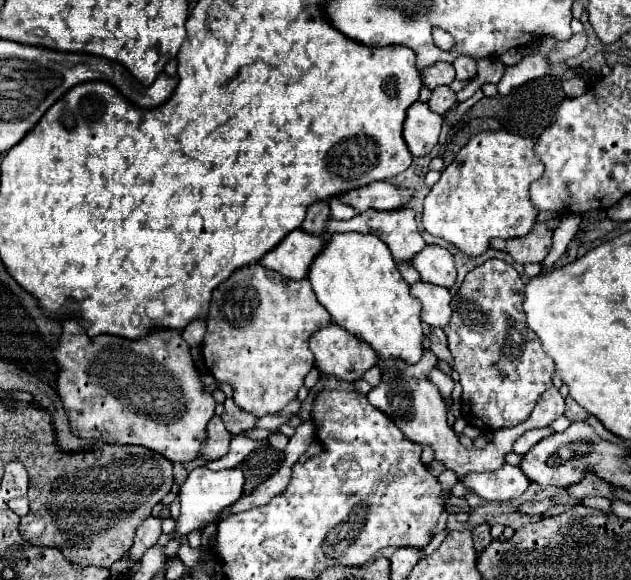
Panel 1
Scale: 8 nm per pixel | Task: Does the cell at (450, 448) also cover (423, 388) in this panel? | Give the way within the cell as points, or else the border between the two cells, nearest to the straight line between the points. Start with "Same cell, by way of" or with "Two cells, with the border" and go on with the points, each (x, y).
Same cell, by way of (425, 407)

